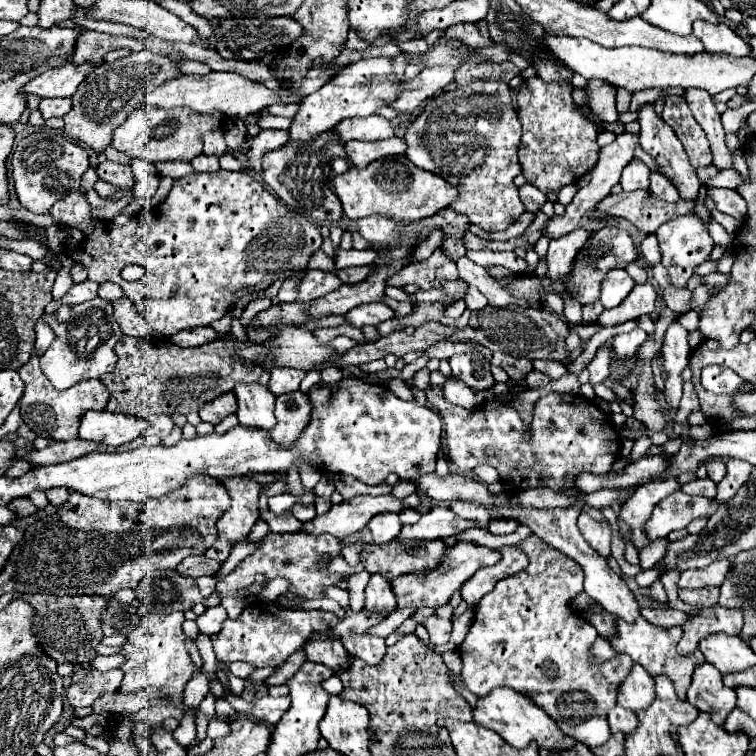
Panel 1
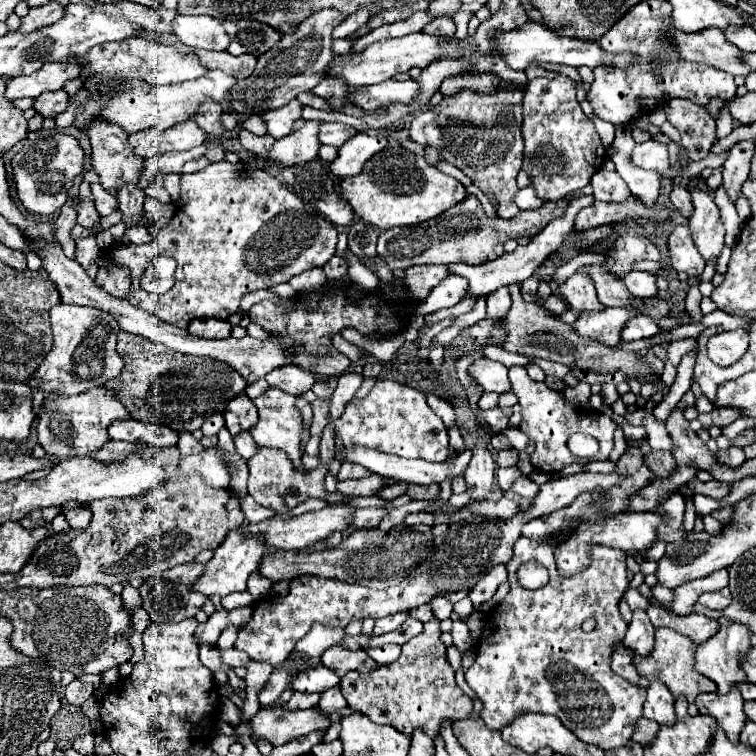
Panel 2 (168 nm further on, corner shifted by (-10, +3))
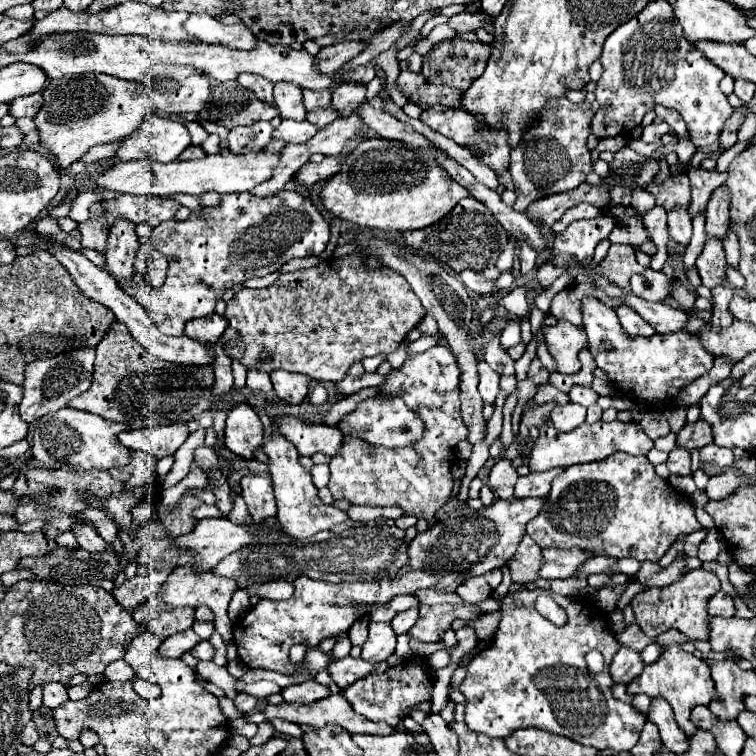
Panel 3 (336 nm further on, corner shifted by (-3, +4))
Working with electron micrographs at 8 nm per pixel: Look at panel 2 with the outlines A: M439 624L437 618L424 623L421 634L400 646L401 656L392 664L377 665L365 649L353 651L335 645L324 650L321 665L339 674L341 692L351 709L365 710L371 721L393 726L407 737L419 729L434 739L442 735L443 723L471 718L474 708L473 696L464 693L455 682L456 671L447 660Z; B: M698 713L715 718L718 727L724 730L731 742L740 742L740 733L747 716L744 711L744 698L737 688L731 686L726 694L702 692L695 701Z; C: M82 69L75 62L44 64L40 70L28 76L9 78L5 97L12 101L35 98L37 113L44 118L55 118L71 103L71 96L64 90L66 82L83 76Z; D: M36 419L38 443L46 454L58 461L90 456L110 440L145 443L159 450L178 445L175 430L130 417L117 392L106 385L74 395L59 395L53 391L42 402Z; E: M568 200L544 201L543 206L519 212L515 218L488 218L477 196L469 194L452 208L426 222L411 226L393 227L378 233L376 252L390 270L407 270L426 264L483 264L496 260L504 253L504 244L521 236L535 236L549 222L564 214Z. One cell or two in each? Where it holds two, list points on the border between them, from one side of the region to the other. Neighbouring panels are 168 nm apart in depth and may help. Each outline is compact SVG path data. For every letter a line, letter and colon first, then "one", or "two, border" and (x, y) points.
A: two, border (377, 666), (365, 672), (351, 670), (341, 677)
B: one
C: two, border (63, 90), (49, 90), (40, 93), (35, 98)
D: two, border (129, 417), (117, 418), (106, 429), (107, 436), (110, 439)
E: one

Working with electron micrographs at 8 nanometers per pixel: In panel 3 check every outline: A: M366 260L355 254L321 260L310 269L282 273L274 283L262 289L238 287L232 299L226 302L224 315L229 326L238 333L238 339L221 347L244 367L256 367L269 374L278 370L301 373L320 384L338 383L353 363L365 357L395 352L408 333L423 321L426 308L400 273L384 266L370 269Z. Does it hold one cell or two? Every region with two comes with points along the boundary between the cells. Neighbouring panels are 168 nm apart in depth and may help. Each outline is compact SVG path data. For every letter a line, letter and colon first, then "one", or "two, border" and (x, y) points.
A: one

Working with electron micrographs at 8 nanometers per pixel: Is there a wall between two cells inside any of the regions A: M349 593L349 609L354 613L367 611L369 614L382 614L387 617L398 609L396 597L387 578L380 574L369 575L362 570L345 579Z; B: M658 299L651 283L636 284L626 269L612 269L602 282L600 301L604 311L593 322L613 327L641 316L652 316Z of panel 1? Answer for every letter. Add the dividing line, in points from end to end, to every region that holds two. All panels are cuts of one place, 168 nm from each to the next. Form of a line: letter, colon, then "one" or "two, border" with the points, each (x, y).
A: two, border (371, 575), (364, 588), (364, 609)
B: two, border (636, 284), (622, 301), (615, 306), (604, 309)

